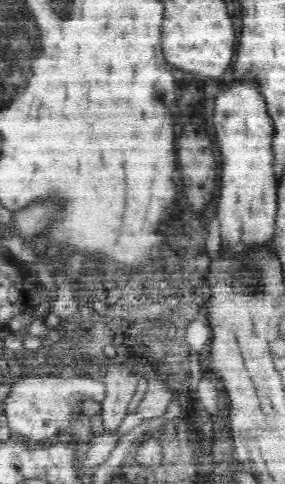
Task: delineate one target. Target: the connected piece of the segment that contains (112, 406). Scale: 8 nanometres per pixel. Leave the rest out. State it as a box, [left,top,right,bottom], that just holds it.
[100,363,138,433]

